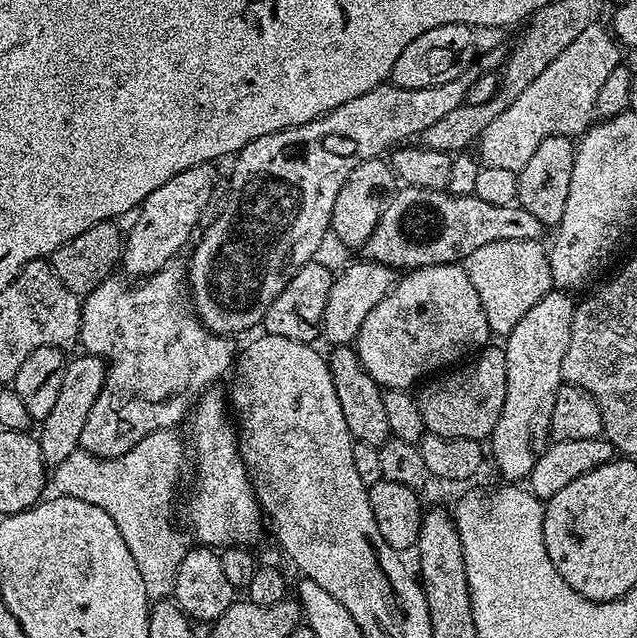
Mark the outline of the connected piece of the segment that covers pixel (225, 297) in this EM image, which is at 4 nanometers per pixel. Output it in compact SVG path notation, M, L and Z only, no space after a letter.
M470 67L462 75L450 79L450 83L425 89L403 89L391 83L381 83L331 109L323 117L279 129L277 133L254 139L251 145L243 145L233 160L236 162L232 165L232 178L228 181L228 202L208 226L203 226L205 229L204 234L203 229L199 234L200 242L198 237L191 246L186 289L188 285L190 305L200 322L212 333L225 335L237 335L255 325L257 328L263 322L266 307L278 299L282 287L286 287L292 276L319 254L316 252L324 236L330 233L334 199L338 199L338 191L352 168L360 161L379 158L383 149L391 150L407 142L404 141L407 137L415 138L426 131L426 127L438 123L438 119L450 115L450 111L465 104L468 92L481 74L480 69Z

